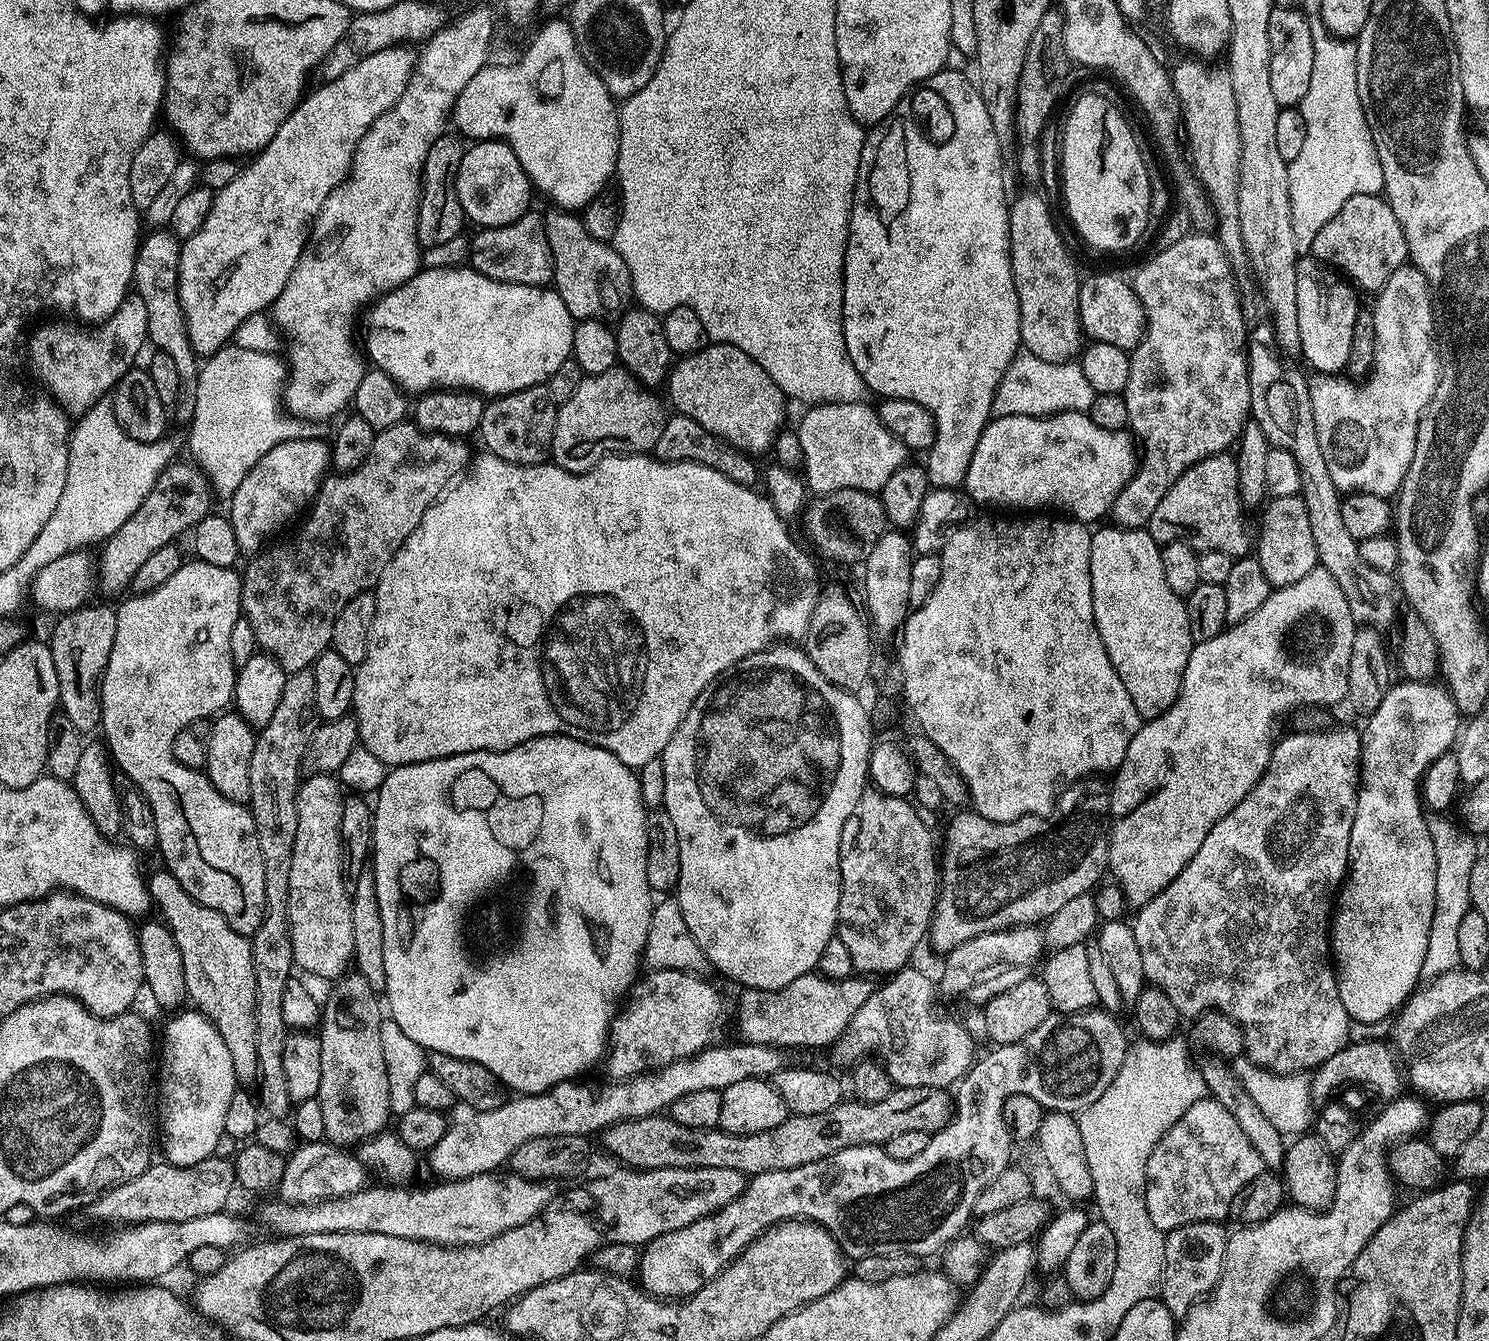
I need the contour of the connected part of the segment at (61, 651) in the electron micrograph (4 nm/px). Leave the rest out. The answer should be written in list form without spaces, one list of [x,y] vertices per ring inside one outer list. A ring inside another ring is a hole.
[[[92,607],[75,608],[72,612],[63,613],[57,619],[60,621],[50,639],[54,670],[58,670],[59,707],[62,714],[70,718],[74,726],[78,726],[81,734],[89,734],[100,728],[100,679],[108,665],[116,629],[116,613],[111,607]]]

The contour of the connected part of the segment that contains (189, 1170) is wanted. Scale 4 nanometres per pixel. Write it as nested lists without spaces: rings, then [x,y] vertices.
[[[220,1154],[206,1157],[202,1162],[194,1166],[174,1166],[167,1162],[153,1162],[148,1165],[138,1178],[130,1178],[130,1182],[114,1186],[104,1193],[99,1200],[87,1205],[86,1212],[97,1216],[100,1220],[120,1220],[123,1225],[147,1224],[149,1220],[154,1222],[186,1222],[190,1218],[206,1218],[206,1214],[214,1214],[225,1207],[232,1188],[237,1187],[236,1170],[231,1159],[223,1160]]]

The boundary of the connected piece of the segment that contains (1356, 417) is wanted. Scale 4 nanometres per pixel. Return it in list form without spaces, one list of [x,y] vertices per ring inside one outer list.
[[[1405,266],[1394,270],[1384,287],[1375,293],[1376,304],[1371,305],[1374,316],[1374,330],[1376,331],[1376,349],[1373,352],[1373,364],[1363,382],[1357,382],[1344,374],[1316,374],[1308,381],[1310,390],[1310,406],[1314,410],[1314,430],[1318,430],[1318,446],[1322,446],[1322,458],[1326,458],[1326,470],[1330,470],[1330,478],[1334,478],[1334,486],[1341,494],[1354,492],[1365,492],[1366,494],[1378,494],[1385,498],[1392,498],[1397,495],[1406,478],[1406,470],[1410,470],[1410,462],[1414,462],[1414,442],[1418,434],[1420,416],[1424,407],[1430,402],[1434,390],[1438,386],[1440,377],[1440,357],[1437,345],[1434,343],[1434,313],[1432,310],[1432,298],[1428,283],[1423,274],[1415,266]]]

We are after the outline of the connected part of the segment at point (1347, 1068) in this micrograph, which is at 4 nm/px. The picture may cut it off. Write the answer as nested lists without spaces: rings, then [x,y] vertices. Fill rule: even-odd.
[[[1360,1040],[1349,1042],[1334,1058],[1326,1058],[1319,1068],[1315,1069],[1310,1076],[1310,1089],[1312,1099],[1316,1102],[1328,1102],[1343,1084],[1361,1084],[1368,1092],[1373,1092],[1380,1099],[1381,1105],[1391,1104],[1399,1100],[1402,1095],[1402,1068],[1394,1055],[1393,1049],[1387,1043],[1380,1040]]]

